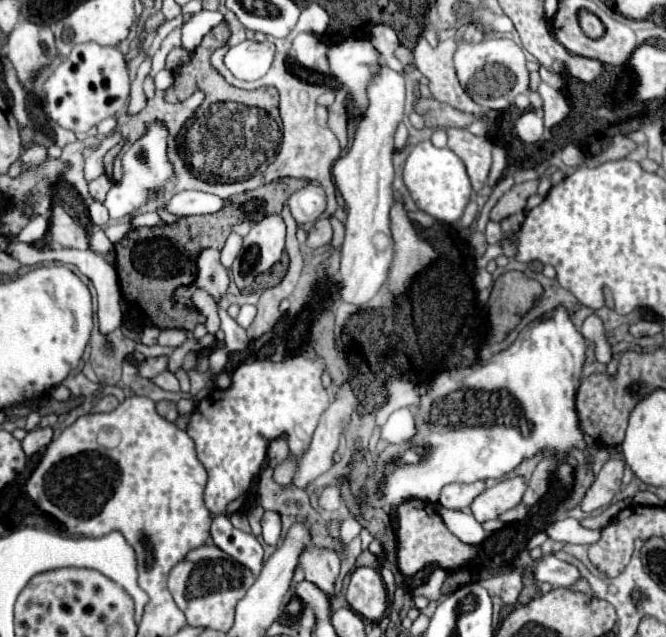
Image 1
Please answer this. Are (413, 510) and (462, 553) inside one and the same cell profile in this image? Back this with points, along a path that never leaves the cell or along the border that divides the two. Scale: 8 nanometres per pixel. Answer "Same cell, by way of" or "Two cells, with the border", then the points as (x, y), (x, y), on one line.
Same cell, by way of (427, 543)

